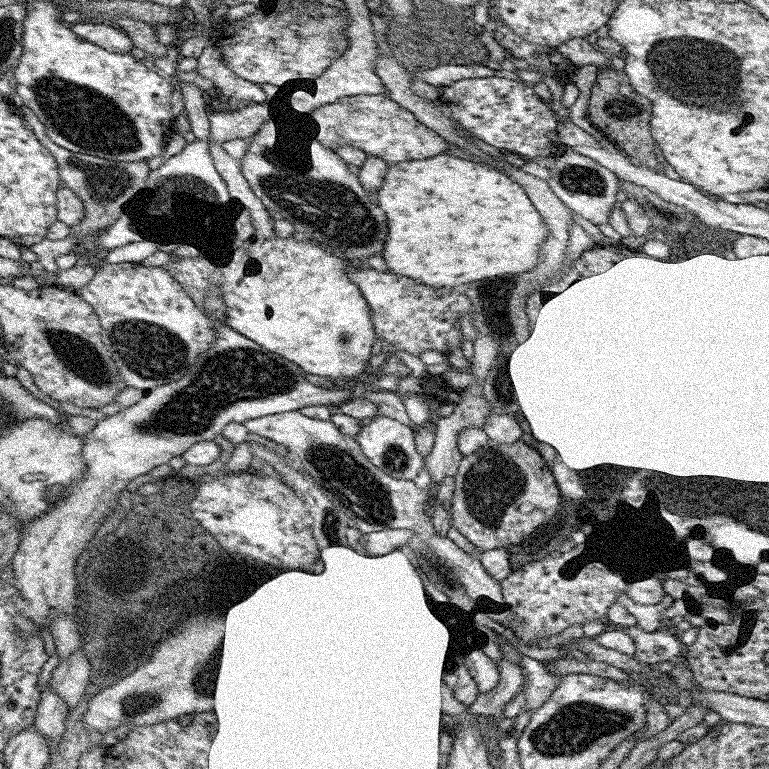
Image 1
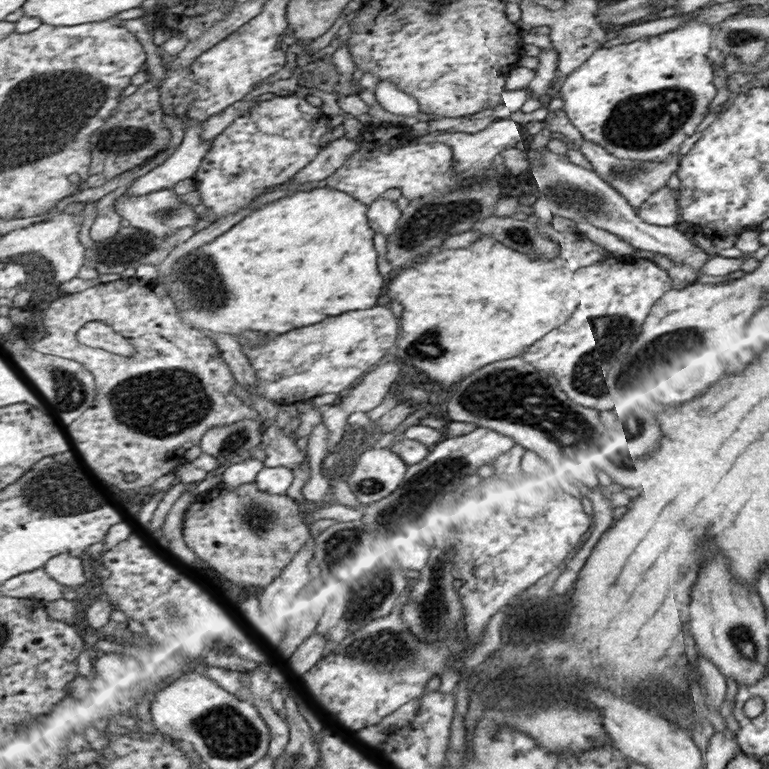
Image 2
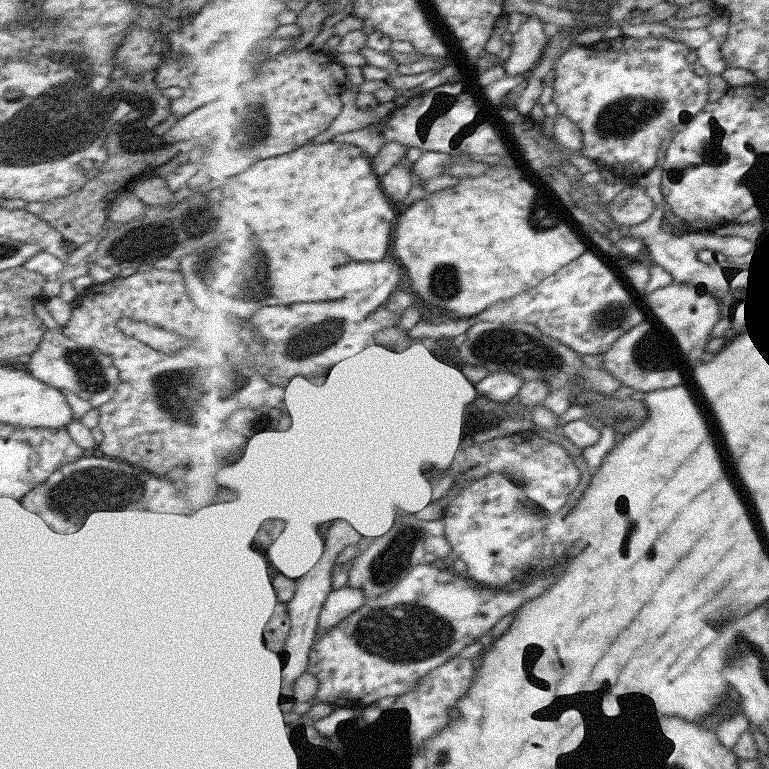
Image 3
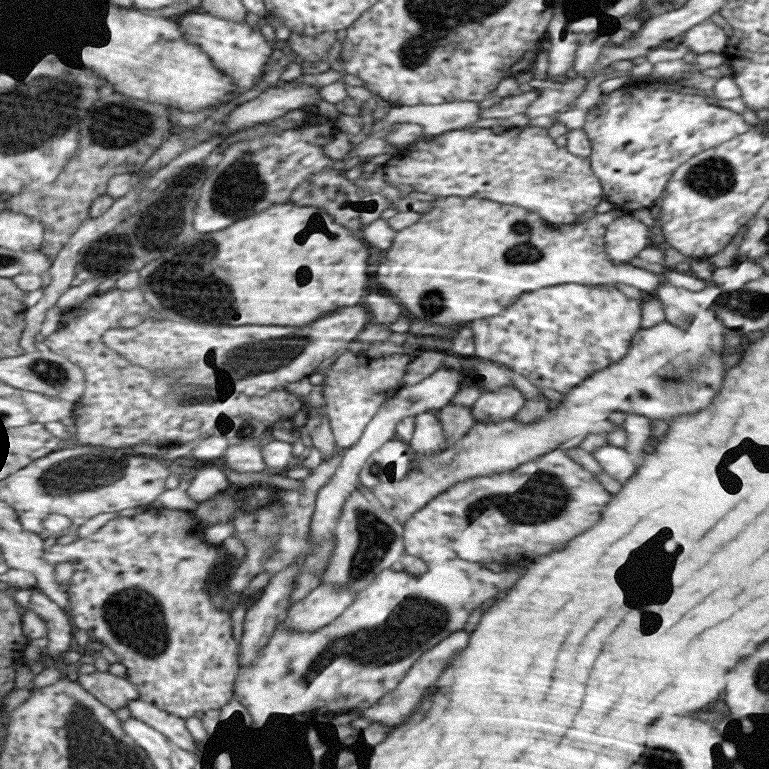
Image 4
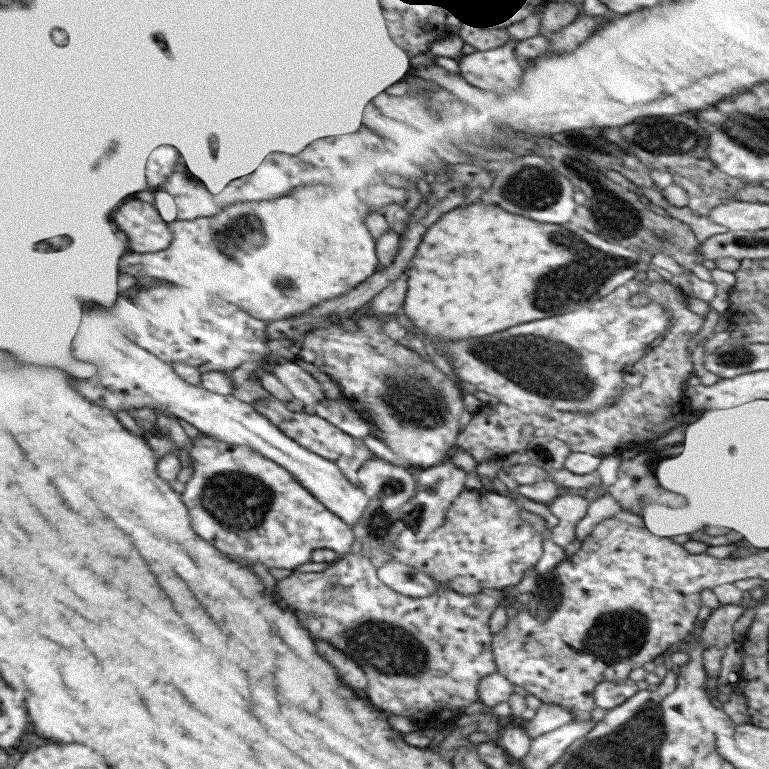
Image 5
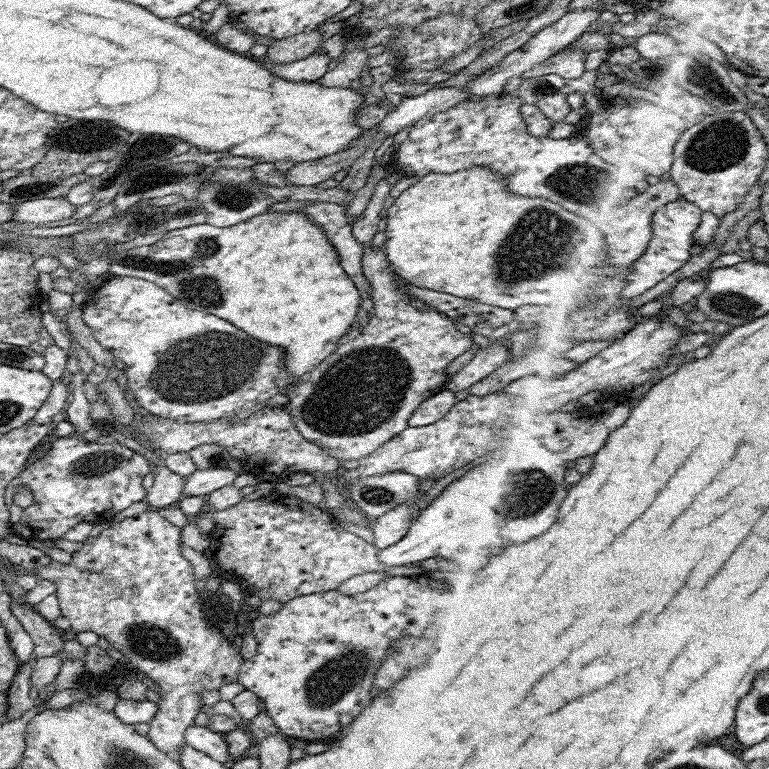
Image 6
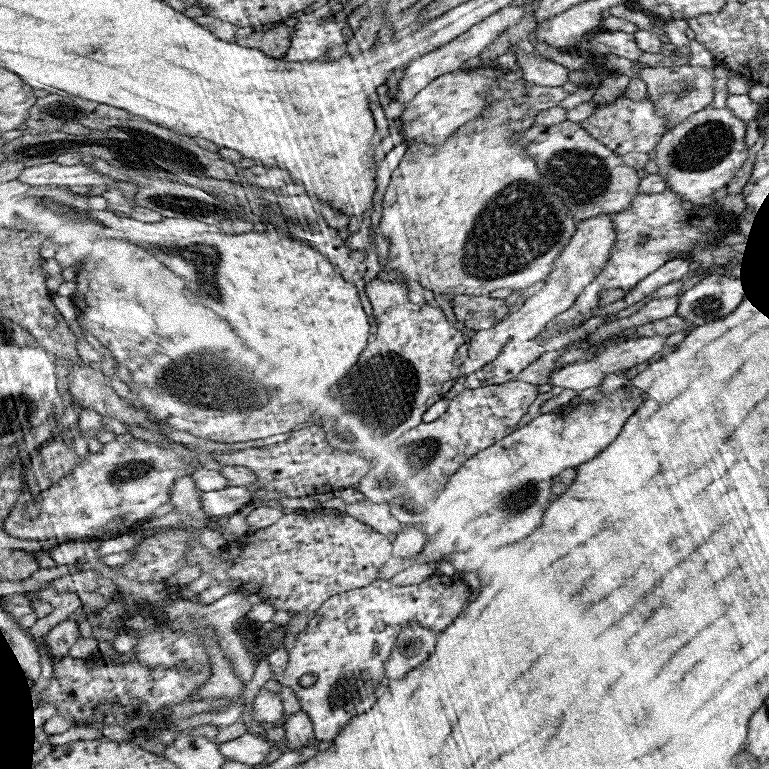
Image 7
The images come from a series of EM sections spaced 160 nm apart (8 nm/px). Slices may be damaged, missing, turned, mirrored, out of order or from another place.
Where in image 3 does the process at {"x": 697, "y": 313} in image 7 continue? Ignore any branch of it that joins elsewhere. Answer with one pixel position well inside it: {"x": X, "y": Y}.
{"x": 741, "y": 288}

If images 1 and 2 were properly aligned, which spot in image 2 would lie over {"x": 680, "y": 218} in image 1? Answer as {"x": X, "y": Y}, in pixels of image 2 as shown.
{"x": 69, "y": 247}

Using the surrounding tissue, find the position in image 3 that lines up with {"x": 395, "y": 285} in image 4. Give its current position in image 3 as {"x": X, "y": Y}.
{"x": 407, "y": 254}

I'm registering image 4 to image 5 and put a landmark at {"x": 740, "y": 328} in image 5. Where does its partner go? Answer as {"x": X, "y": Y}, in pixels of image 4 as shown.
{"x": 23, "y": 347}

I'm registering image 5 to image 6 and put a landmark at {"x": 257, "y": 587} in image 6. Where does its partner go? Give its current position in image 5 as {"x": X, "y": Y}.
{"x": 509, "y": 589}

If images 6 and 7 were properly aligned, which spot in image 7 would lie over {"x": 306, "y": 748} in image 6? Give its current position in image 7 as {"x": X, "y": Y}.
{"x": 335, "y": 743}

